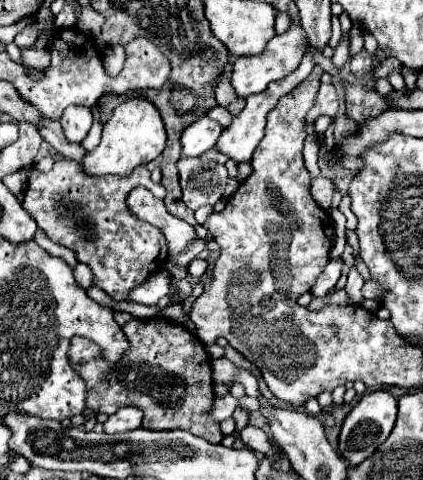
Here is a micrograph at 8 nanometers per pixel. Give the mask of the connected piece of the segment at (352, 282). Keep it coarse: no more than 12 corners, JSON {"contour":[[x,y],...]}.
{"contour":[[355,265],[350,268],[345,290],[352,304],[361,305],[365,280]]}

